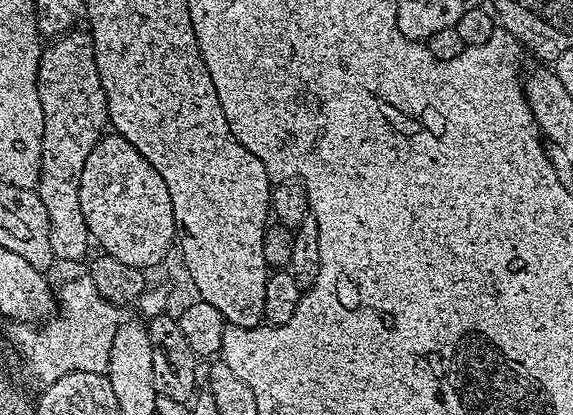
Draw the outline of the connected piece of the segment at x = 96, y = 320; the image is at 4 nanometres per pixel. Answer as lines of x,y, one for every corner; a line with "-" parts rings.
87,276
66,283
58,290
58,316
45,321
37,334
24,338
24,358
28,361
29,372
40,384
58,380
70,372
107,374
110,348
122,321
120,314
121,307
104,300

